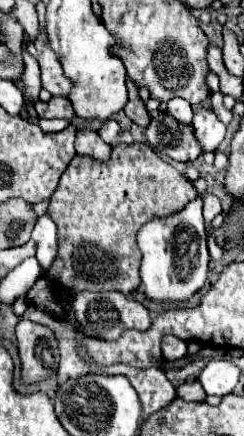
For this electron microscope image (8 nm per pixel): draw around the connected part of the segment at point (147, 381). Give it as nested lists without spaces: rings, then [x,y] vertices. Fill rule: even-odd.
[[[113,365],[107,367],[103,371],[93,371],[93,373],[105,373],[105,375],[117,375],[123,373],[125,377],[129,377],[129,381],[133,383],[133,387],[139,391],[141,397],[141,405],[145,407],[145,417],[159,411],[161,407],[169,405],[177,393],[175,387],[171,385],[171,381],[165,377],[163,369],[159,367],[149,367],[149,369],[133,369],[129,365]]]

